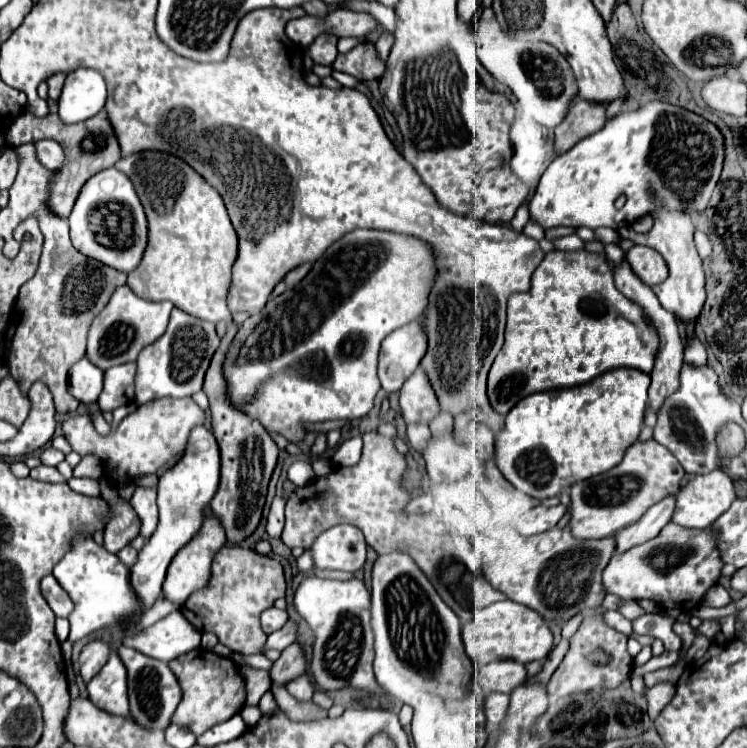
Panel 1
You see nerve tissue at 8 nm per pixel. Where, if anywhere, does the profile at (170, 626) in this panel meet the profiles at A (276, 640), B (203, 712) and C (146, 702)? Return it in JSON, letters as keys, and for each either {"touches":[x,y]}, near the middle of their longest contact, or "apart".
{"A":"apart","B":{"touches":[183,654]},"C":{"touches":[145,654]}}

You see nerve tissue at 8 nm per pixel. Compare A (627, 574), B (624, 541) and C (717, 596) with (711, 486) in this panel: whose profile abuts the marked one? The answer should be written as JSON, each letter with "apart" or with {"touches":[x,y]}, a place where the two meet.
{"A":{"touches":[687,527]},"B":{"touches":[674,508]},"C":"apart"}

